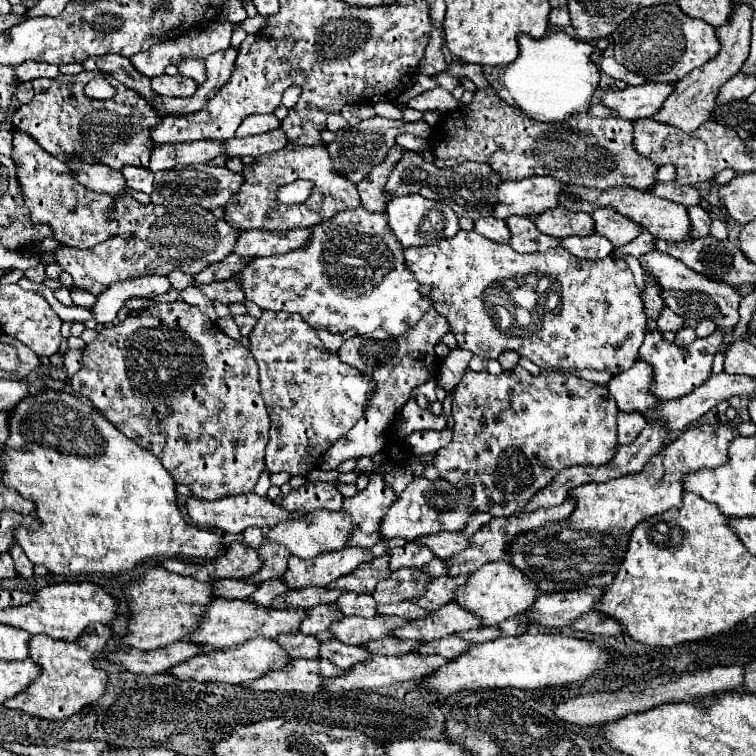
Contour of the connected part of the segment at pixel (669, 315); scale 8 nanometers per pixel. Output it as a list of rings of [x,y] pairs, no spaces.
[[[669,307],[661,311],[661,317],[657,319],[659,331],[679,331],[685,327],[685,321],[681,317],[677,317]]]

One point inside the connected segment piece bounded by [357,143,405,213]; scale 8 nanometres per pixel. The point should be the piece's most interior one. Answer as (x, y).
(372, 189)

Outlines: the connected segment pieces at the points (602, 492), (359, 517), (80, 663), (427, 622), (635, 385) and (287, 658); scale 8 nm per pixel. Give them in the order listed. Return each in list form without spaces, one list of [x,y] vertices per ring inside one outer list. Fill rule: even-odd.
[[[703,423],[667,443],[641,471],[607,483],[589,483],[571,489],[569,495],[577,499],[577,509],[565,521],[565,527],[543,527],[523,535],[523,543],[513,541],[509,547],[511,563],[537,581],[541,593],[571,591],[591,585],[609,587],[623,563],[633,527],[671,507],[681,507],[683,475],[703,467],[725,465],[725,461],[729,461],[729,443],[737,435],[737,429],[729,425]]]
[[[373,473],[369,485],[359,491],[355,497],[347,497],[345,509],[353,517],[353,537],[349,545],[357,547],[373,547],[381,537],[381,517],[389,511],[389,505],[397,501],[397,493],[385,485],[379,473]]]
[[[101,623],[91,625],[85,631],[85,637],[75,643],[45,635],[33,635],[33,641],[29,645],[31,659],[43,667],[43,673],[41,677],[37,677],[37,681],[33,681],[33,685],[29,685],[29,689],[25,689],[25,693],[19,693],[17,697],[13,697],[13,701],[7,701],[5,707],[21,709],[23,713],[41,719],[65,719],[79,713],[79,709],[83,709],[85,705],[95,703],[107,689],[107,671],[97,667],[97,659],[103,655],[107,639],[111,637],[113,631]]]
[[[449,603],[443,605],[441,609],[433,611],[433,617],[425,617],[425,619],[415,619],[409,621],[409,625],[397,629],[395,637],[399,639],[415,639],[415,641],[435,641],[453,633],[461,633],[461,631],[469,631],[469,629],[479,629],[481,617],[473,615],[471,611],[467,611],[465,607],[461,607],[459,603]]]
[[[637,361],[625,373],[615,375],[607,389],[615,397],[619,411],[653,411],[659,407],[659,399],[649,391],[653,383],[653,367],[645,361]]]
[[[255,637],[253,641],[247,641],[245,645],[239,645],[237,649],[225,649],[225,651],[209,651],[203,655],[195,655],[193,659],[187,659],[185,663],[171,669],[175,677],[195,679],[195,681],[221,681],[221,683],[251,683],[257,677],[267,675],[273,669],[283,669],[291,663],[291,655],[273,639]]]

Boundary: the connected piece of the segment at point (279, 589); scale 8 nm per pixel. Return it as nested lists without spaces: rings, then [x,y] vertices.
[[[269,579],[269,581],[261,583],[261,591],[257,591],[255,597],[251,597],[251,601],[257,605],[269,607],[277,597],[285,595],[287,591],[291,591],[291,587],[287,587],[287,583],[283,583],[281,579]]]

